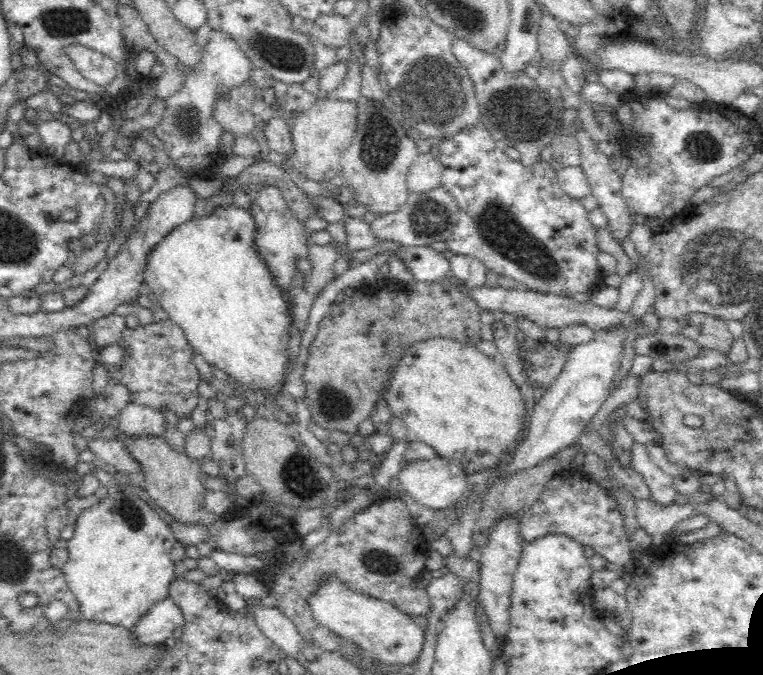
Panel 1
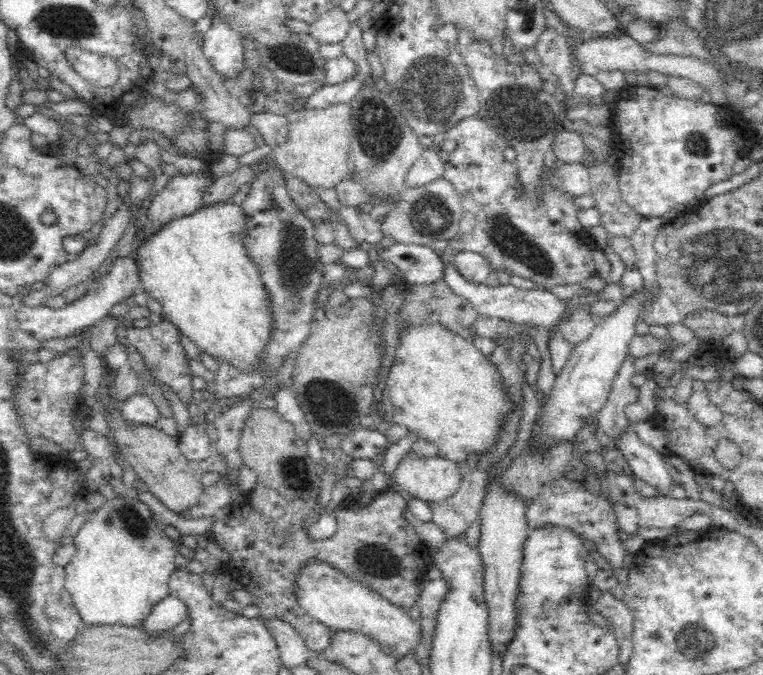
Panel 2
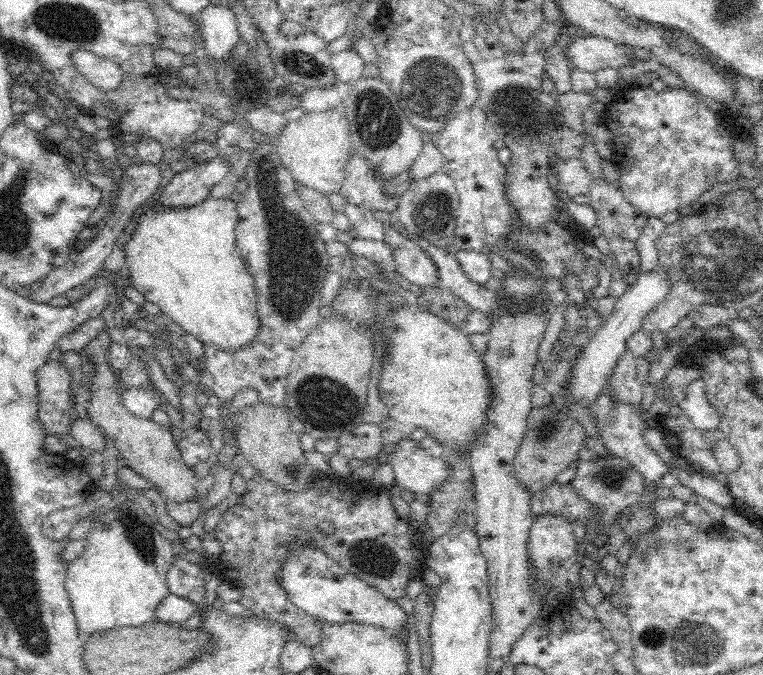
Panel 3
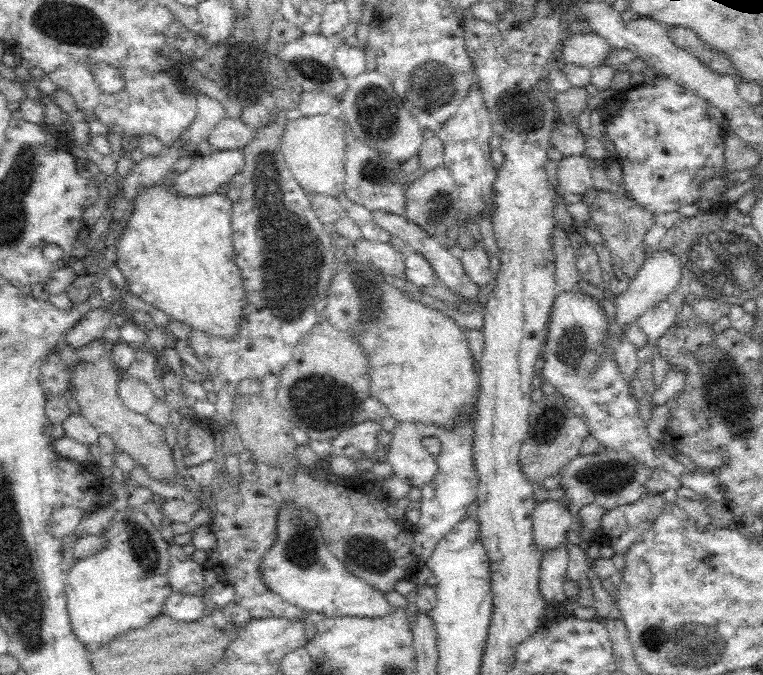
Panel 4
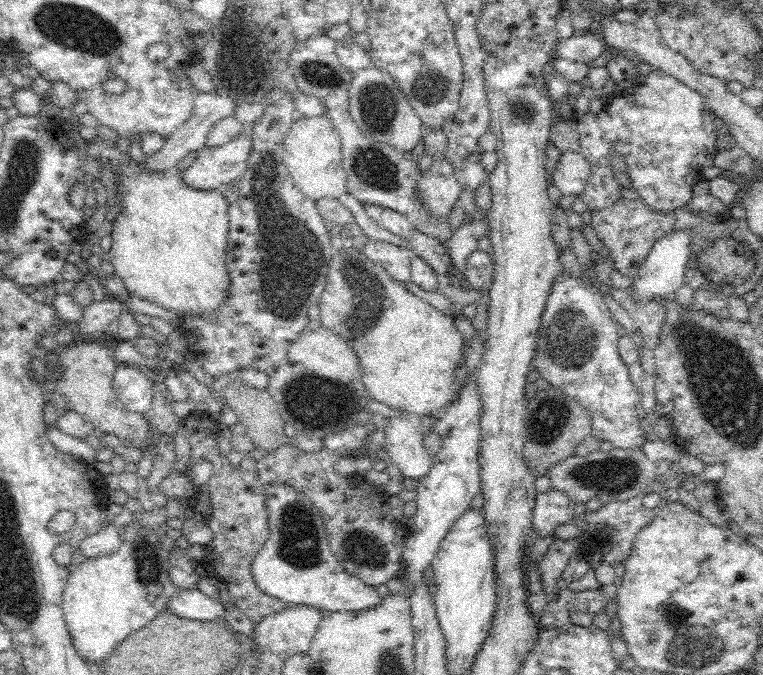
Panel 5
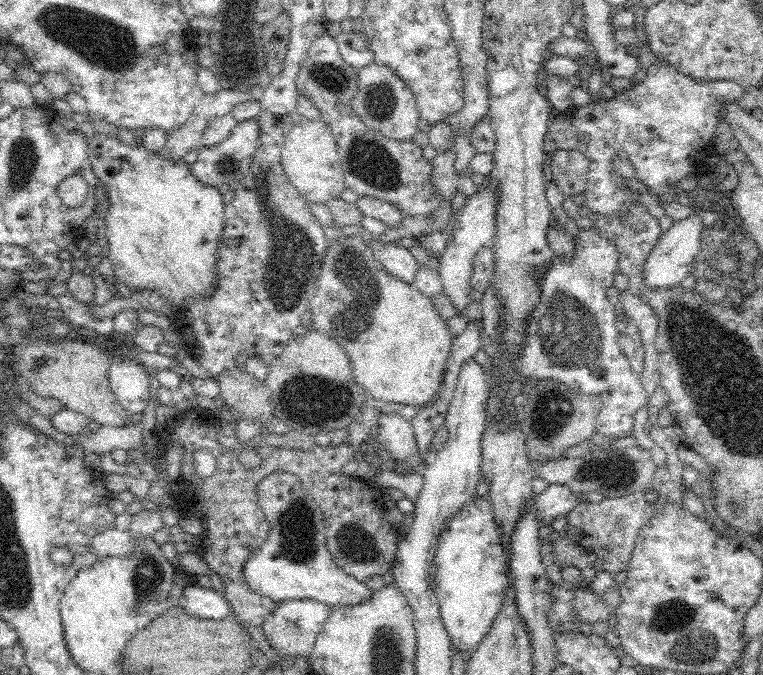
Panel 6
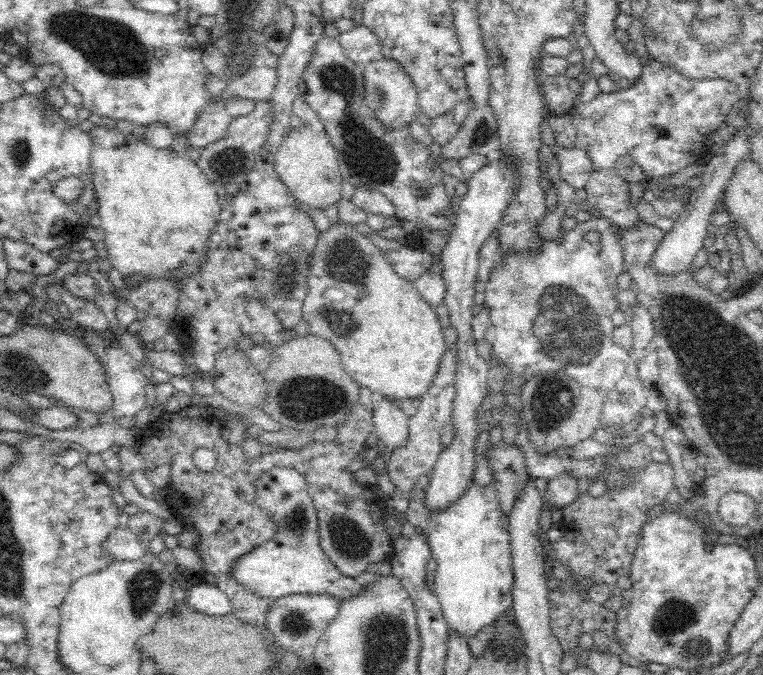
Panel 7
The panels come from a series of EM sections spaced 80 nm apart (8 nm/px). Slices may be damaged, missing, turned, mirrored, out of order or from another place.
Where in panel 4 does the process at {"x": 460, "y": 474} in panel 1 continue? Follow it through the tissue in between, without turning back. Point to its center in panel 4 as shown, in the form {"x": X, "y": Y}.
{"x": 410, "y": 462}

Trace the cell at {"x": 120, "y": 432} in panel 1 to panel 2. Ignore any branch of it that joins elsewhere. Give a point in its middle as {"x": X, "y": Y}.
{"x": 141, "y": 412}

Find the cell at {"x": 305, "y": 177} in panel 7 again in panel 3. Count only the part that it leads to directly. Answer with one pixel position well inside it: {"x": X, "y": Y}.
{"x": 315, "y": 151}

